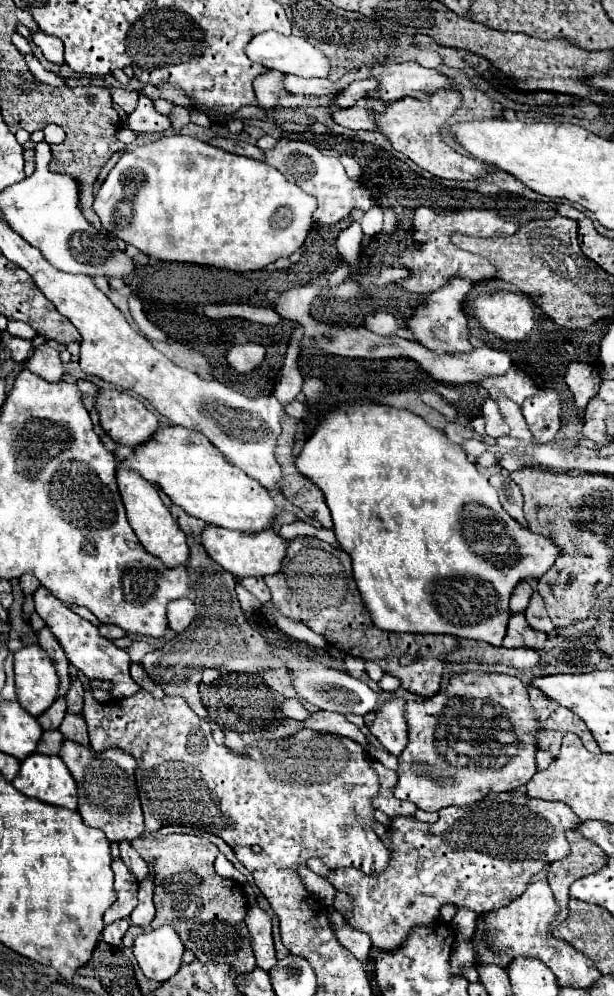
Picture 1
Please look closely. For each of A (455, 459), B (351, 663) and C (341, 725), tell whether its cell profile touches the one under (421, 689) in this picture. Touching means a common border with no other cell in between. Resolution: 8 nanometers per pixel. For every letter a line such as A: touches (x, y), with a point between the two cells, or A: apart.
A: touches (369, 611)
B: touches (355, 656)
C: apart

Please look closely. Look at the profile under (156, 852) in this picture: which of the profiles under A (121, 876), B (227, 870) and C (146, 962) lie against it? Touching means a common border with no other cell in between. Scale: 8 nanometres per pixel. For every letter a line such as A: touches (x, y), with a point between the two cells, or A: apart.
A: apart
B: touches (222, 875)
C: touches (174, 931)

